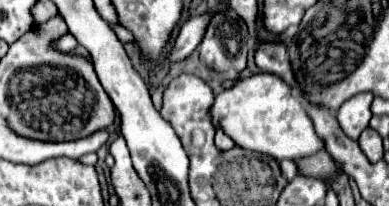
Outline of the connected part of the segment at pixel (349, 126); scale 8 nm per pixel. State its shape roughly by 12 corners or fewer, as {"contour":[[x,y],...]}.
{"contour":[[372,93],[348,99],[336,113],[346,137],[368,127]]}

